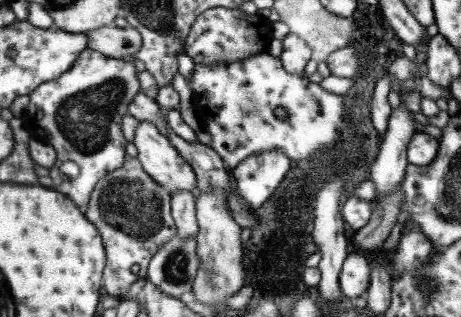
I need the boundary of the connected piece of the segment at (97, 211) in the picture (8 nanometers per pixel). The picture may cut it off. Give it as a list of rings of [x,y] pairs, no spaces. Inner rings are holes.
[[[127,158],[123,168],[99,180],[93,192],[93,202],[87,208],[87,218],[97,224],[97,230],[105,240],[105,250],[109,254],[109,264],[105,268],[105,288],[107,294],[115,298],[123,298],[137,280],[147,278],[159,248],[179,234],[177,222],[173,218],[171,192],[157,184],[149,172],[145,172],[139,158]]]

